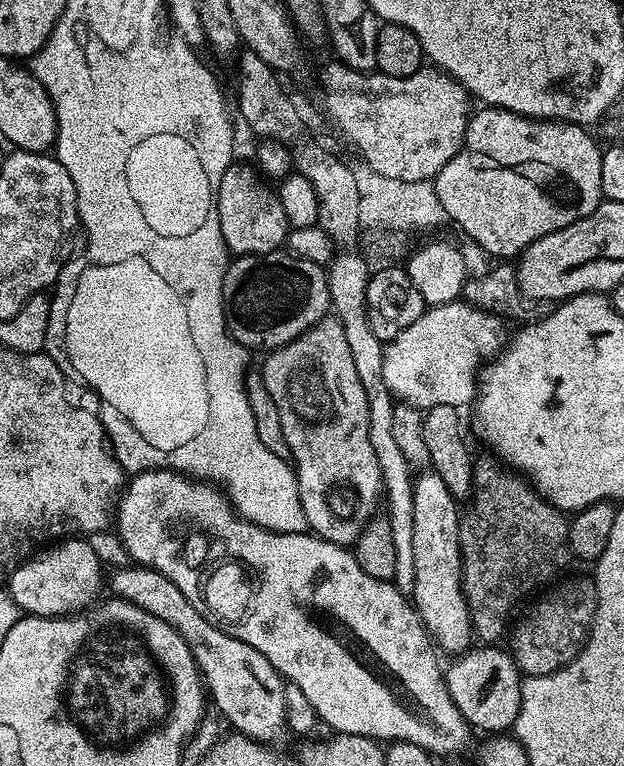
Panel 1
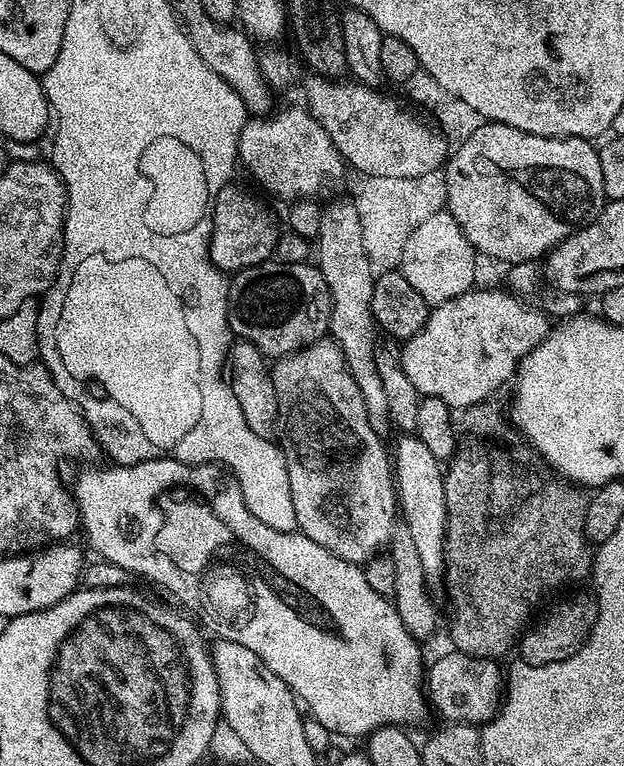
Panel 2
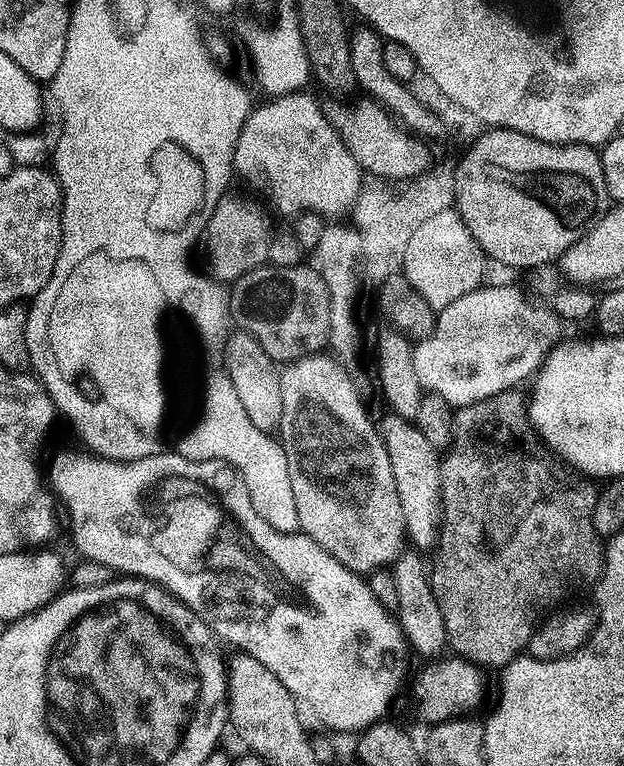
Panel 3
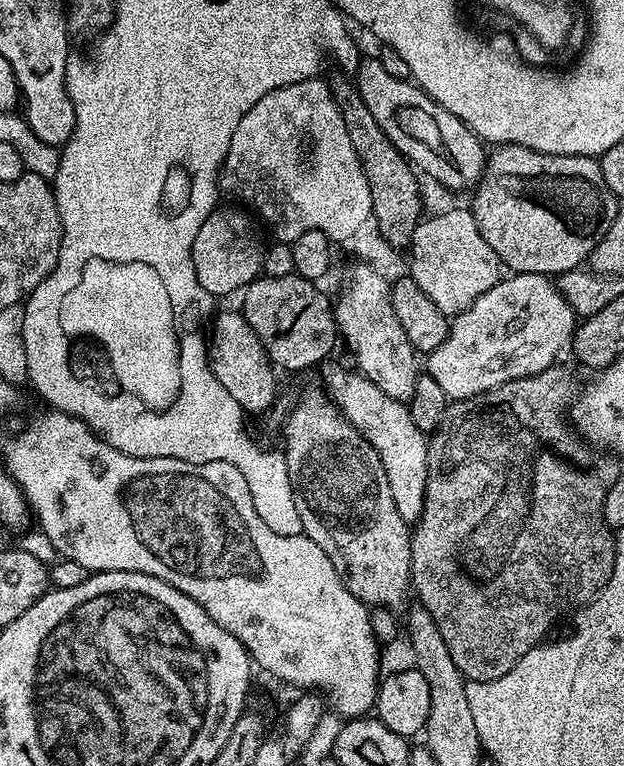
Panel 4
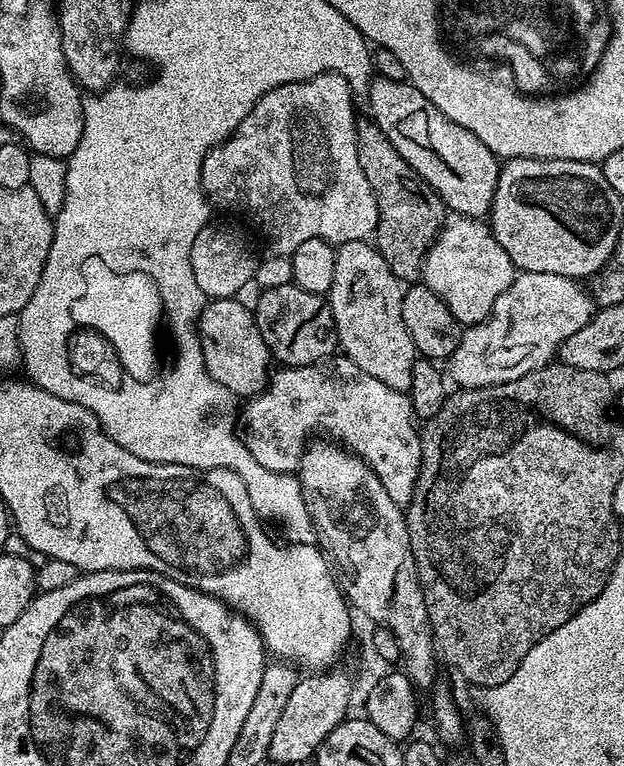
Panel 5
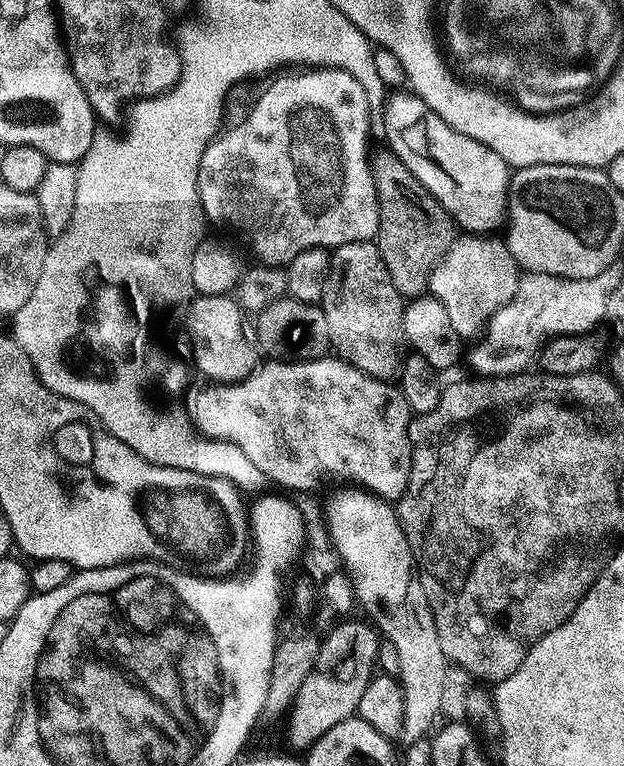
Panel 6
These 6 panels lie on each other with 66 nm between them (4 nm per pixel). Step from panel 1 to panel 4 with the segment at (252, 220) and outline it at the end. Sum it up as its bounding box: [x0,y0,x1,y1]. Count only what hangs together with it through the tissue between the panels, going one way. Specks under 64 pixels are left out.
[194,207,265,298]

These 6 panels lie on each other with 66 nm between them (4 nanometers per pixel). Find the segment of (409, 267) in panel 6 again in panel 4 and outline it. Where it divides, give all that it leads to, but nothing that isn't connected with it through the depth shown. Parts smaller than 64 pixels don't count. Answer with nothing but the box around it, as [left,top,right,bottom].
[330,75,423,247]

